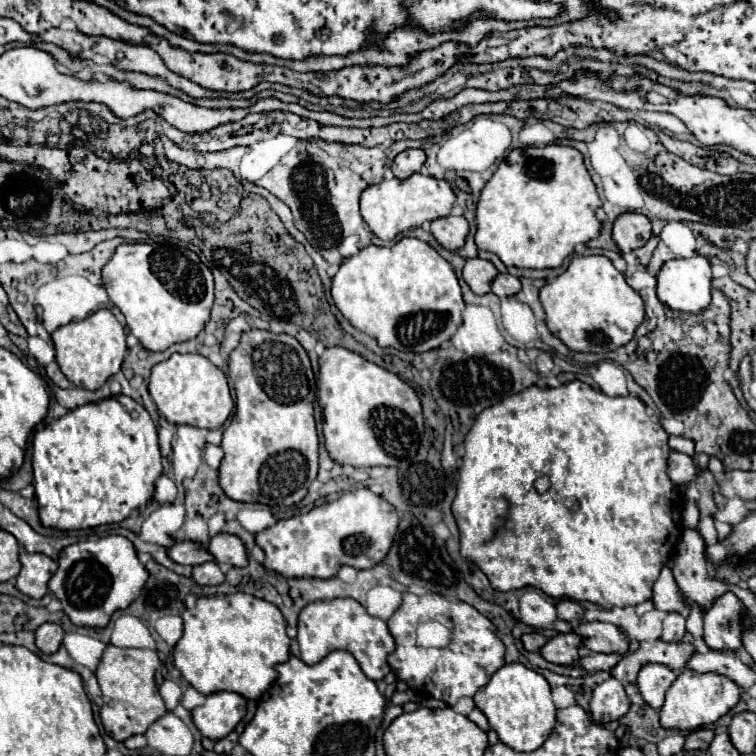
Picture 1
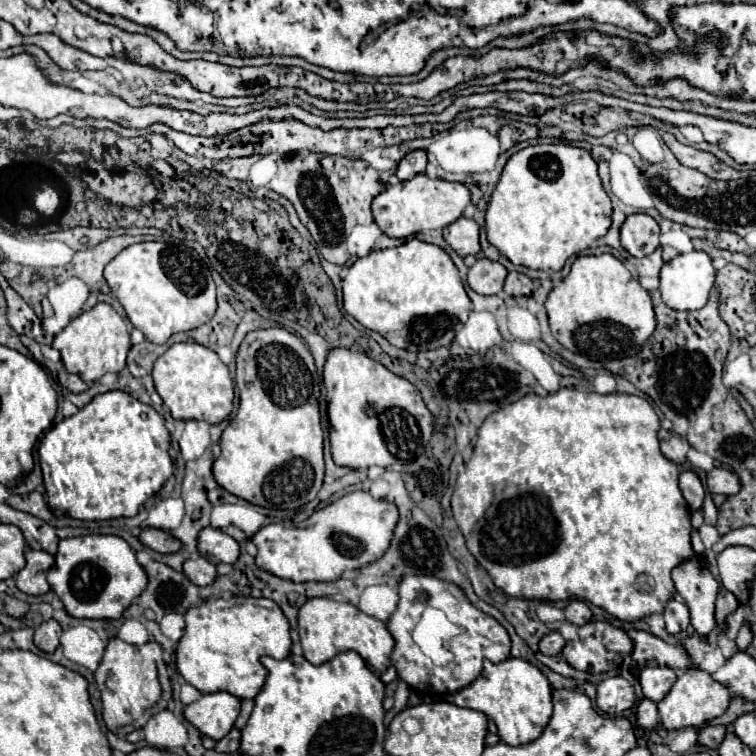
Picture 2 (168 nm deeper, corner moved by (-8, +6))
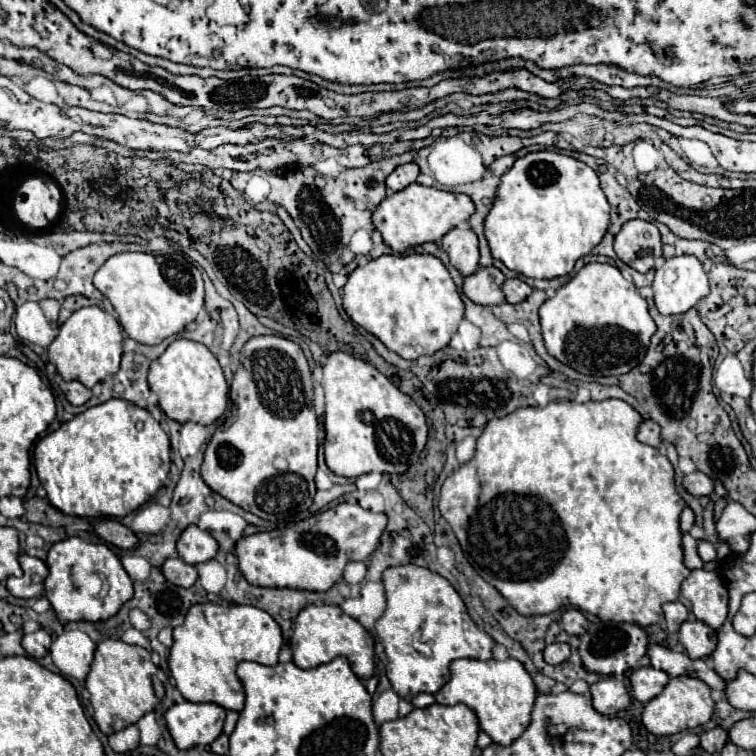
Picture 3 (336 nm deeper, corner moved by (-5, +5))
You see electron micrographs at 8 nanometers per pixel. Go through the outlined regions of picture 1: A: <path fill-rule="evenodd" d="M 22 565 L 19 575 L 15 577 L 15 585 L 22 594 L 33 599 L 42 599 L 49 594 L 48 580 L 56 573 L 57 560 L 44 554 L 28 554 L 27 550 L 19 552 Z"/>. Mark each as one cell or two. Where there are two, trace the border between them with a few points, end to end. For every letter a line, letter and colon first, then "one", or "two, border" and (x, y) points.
A: one

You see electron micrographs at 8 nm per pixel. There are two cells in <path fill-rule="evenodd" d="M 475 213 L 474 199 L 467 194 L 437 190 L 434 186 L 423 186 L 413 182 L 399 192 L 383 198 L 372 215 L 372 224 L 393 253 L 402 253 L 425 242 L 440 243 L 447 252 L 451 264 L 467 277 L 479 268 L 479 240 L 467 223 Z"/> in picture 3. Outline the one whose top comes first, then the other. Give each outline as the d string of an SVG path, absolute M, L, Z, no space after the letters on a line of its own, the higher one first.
M413 182L399 192L383 198L372 215L372 224L393 253L402 253L425 242L440 243L442 236L458 225L467 224L475 213L474 199L467 194L437 190L434 186L423 186Z
M467 224L458 225L442 236L440 245L449 256L451 264L467 277L479 268L479 240Z

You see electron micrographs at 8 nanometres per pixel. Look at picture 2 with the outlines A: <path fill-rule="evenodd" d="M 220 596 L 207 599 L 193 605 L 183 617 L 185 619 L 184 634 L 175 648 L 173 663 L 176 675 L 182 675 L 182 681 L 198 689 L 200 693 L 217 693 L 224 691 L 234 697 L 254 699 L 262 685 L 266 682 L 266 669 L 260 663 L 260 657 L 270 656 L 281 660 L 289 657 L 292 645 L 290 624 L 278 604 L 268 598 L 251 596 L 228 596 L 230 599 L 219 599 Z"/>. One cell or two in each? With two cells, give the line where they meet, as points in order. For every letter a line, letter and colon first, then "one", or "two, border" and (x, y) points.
A: one

